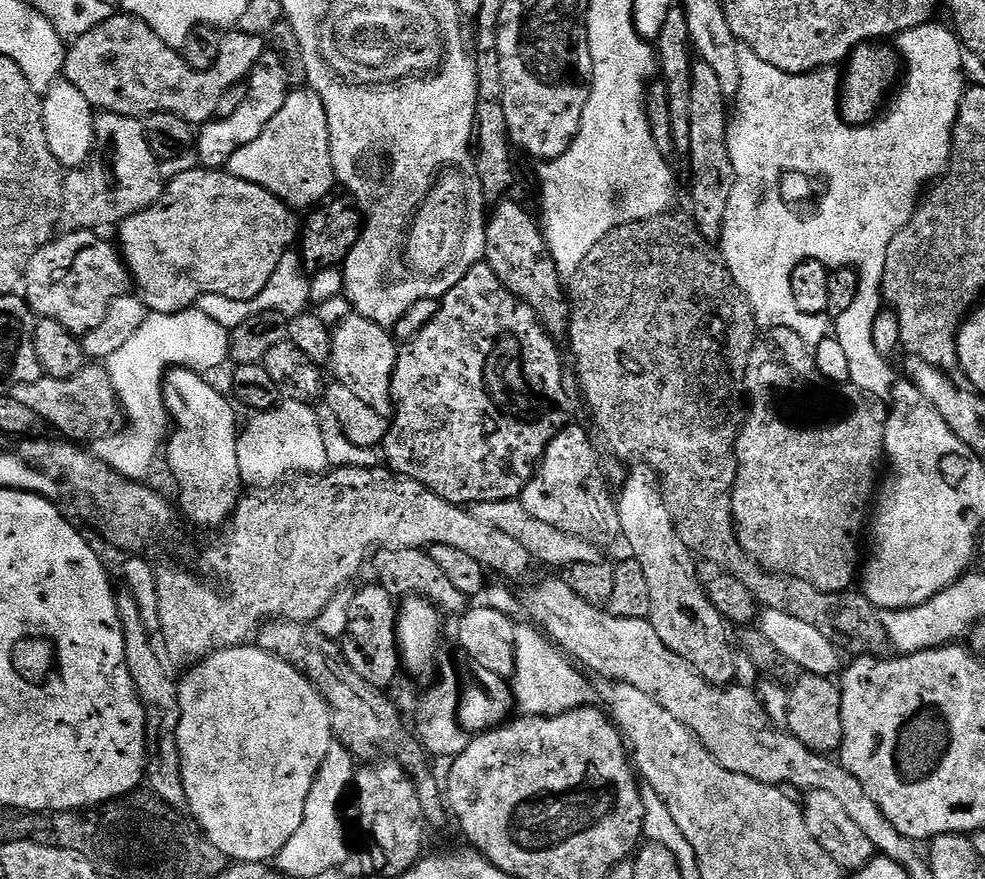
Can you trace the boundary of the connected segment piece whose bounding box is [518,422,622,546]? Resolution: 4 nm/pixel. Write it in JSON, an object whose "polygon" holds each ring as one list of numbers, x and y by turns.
{"polygon":[[570,422,565,426,551,442,549,442,544,456,540,460,540,466,530,478,530,482,524,487,518,497,520,503,534,514,534,518,546,522,549,526,558,526,558,530,566,530,566,534,574,534,591,544,607,546,615,540,621,539,620,531,620,505,608,478,604,474,604,464,588,437,588,432,582,425]]}

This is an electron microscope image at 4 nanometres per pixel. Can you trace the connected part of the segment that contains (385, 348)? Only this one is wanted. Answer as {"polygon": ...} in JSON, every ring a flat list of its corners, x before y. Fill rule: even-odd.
{"polygon":[[349,314,340,325,335,325,332,332,332,355,330,357,330,365,332,364,332,372,335,383,346,386,346,390,354,390,354,394,358,394,358,398,362,398,362,402,367,402,370,406,374,406,374,410,378,410,378,414,391,417,394,412,392,403,392,375,396,369,396,354,398,351,397,341,392,341,392,336,387,327,383,324,375,324,373,320,367,320,355,314]]}

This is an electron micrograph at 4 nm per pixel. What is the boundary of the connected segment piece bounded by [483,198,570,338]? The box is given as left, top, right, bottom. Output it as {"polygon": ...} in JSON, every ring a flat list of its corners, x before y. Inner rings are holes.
{"polygon":[[505,198,495,205,496,208,487,217,488,229,484,232,483,259,494,270,494,274,506,285,511,292,522,302,526,302,536,311,540,323,552,333,553,337,560,338,567,333,568,318,570,315,570,301,566,295,565,281,558,274,554,258,550,254,548,244,544,241,544,234,537,217,532,216,520,204,515,204,512,198]]}

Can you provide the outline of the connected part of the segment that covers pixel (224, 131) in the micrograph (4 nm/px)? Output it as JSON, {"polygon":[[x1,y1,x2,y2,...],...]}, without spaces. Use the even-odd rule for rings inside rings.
{"polygon":[[266,50,262,54,262,58,258,58,254,70,246,81,247,88,248,93,241,98,240,105,225,120,213,118,199,129,194,151,200,156,200,163,203,167,213,170,223,169,227,165,228,159,238,150,242,150,242,146,254,142,254,138,258,138,258,134,262,134,262,130,266,130,270,118,274,118,274,114,278,114,278,110,282,110,282,106,286,106,290,85,284,60,280,57,279,52]]}

